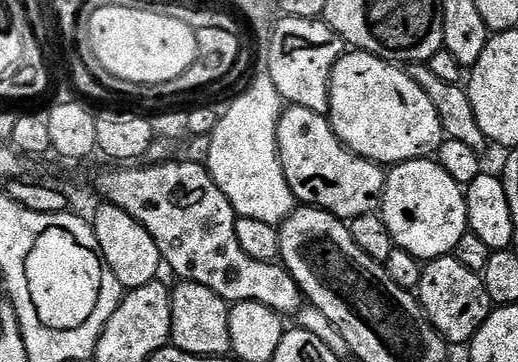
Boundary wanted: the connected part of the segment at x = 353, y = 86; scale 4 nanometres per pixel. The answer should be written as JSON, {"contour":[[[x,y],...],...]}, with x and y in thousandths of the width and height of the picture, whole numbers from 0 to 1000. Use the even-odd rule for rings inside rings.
{"contour":[[[664,141],[639,196],[639,296],[635,301],[639,356],[676,420],[716,442],[734,459],[780,453],[792,442],[822,442],[838,434],[859,384],[851,326],[828,282],[828,260],[786,210],[772,180],[737,166],[710,144]]]}

